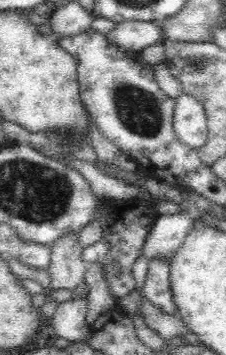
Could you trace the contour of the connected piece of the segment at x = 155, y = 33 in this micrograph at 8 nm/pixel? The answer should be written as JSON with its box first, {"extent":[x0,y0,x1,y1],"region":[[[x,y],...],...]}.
{"extent":[107,21,164,52],"region":[[[122,21],[116,23],[115,29],[109,33],[107,40],[128,50],[141,52],[154,43],[163,43],[164,34],[156,22]]]}

